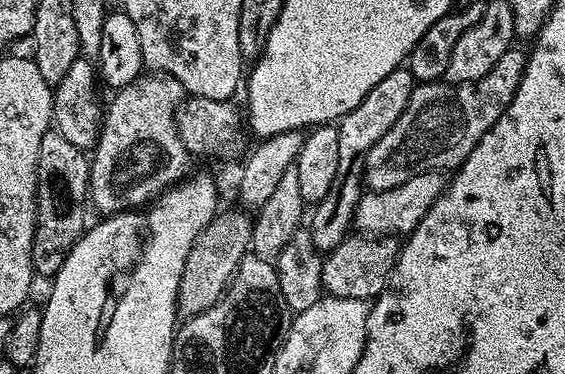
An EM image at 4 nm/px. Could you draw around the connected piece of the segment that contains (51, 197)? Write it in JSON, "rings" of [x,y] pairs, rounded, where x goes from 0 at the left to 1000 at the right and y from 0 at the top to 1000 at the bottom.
{"rings":[[[88,350],[76,361],[76,382],[69,382],[69,425],[65,428],[65,604],[58,642],[58,725],[67,743],[92,746],[99,741],[101,727],[112,714],[119,682],[129,668],[133,650],[154,610],[150,548],[154,559],[159,439],[159,422],[147,401],[133,393],[133,382],[112,372],[108,356]]]}

